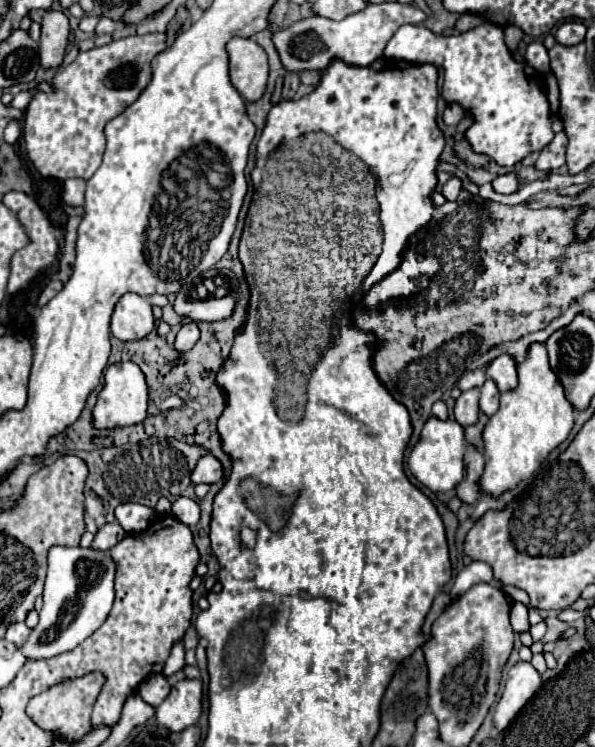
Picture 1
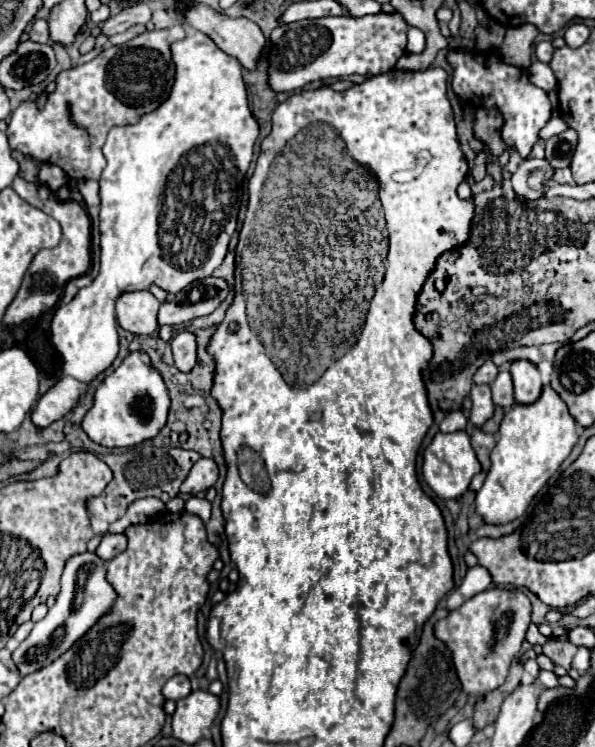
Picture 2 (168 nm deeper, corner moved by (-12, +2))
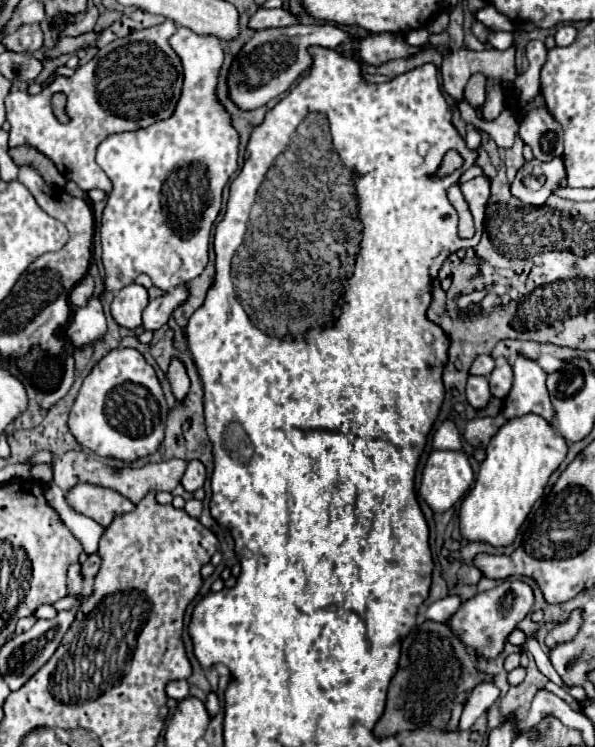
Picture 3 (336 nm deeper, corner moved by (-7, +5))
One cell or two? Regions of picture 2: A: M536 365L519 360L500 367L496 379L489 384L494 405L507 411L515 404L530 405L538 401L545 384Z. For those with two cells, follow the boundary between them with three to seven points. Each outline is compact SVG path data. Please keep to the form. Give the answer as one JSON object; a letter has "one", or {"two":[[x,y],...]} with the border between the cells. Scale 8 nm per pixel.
{"A":{"two":[[507,366],[511,376],[516,403]]}}

